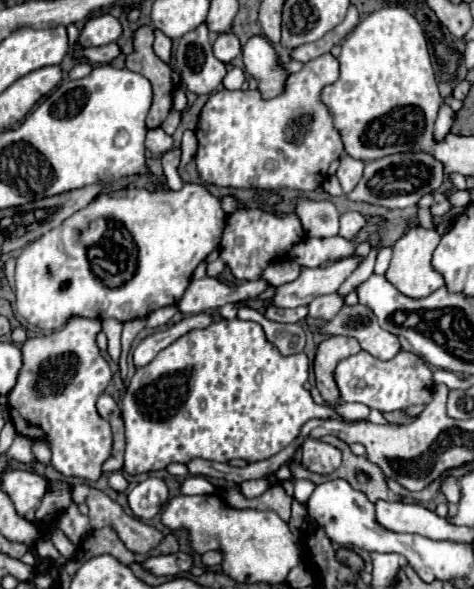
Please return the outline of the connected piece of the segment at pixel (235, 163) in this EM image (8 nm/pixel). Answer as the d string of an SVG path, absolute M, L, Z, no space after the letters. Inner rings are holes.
M326 54L306 62L300 72L292 74L286 92L274 100L262 100L258 90L220 90L212 94L196 124L200 182L220 188L316 190L324 182L328 166L344 152L342 140L330 124L330 112L320 100L322 88L336 78L338 60Z

